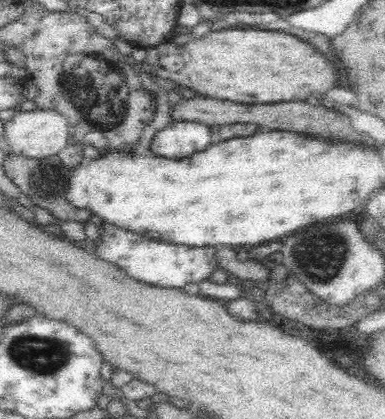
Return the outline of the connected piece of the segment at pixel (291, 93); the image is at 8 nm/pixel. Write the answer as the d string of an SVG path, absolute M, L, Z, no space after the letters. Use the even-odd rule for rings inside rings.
M223 28L223 30L211 30L203 36L191 36L189 38L189 44L179 44L179 42L171 42L171 40L165 40L153 48L145 48L147 50L147 56L143 58L143 68L145 70L151 70L155 76L161 76L165 80L171 80L171 82L177 82L181 88L189 88L193 90L197 96L203 96L203 98L215 98L215 100L231 100L231 102L243 102L243 104L269 104L269 102L287 102L287 100L305 100L311 92L327 92L331 86L335 86L337 82L337 68L325 60L323 54L319 54L313 46L309 46L307 42L291 36L291 34L285 34L285 32L277 32L277 30L241 30L241 28ZM161 58L165 58L165 62L183 62L183 66L179 64L177 70L173 68L165 68L161 64Z

